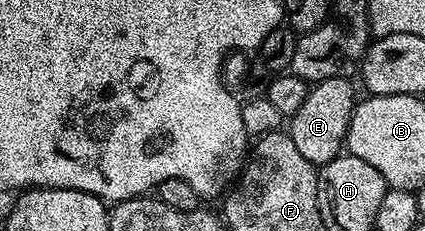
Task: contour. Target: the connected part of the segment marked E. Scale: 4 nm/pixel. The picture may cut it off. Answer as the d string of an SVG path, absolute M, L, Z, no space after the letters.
M342 77L312 84L307 93L307 101L303 101L303 105L299 105L299 113L288 120L287 133L291 141L295 141L299 153L303 153L303 157L315 165L330 163L335 156L342 154L345 147L347 129L351 125L355 106L353 87L349 81Z

